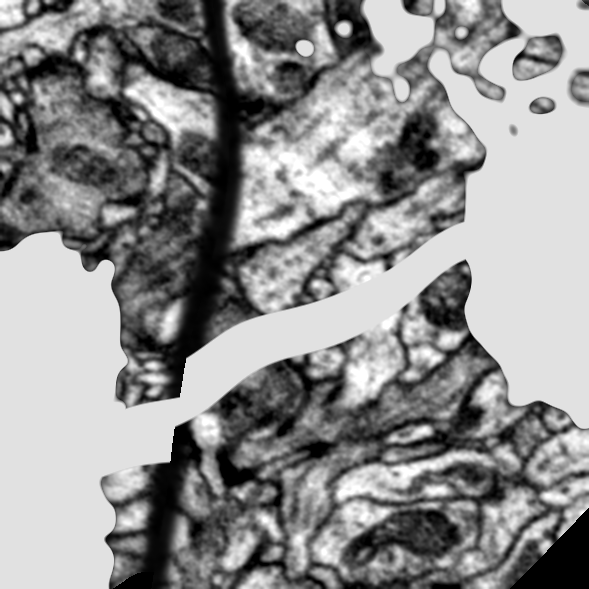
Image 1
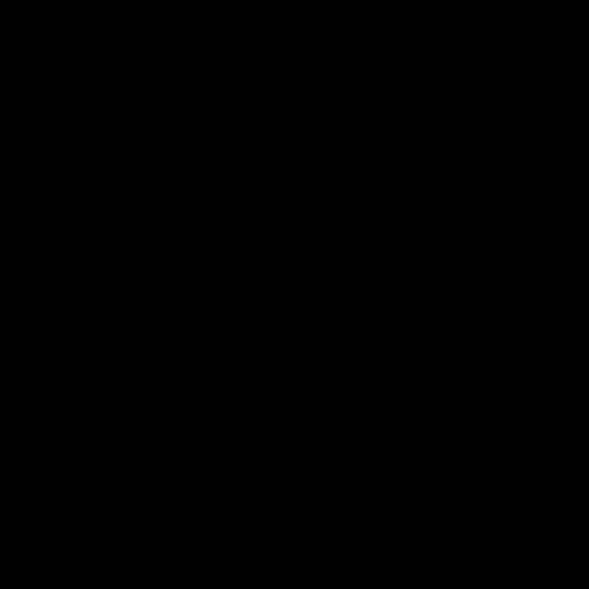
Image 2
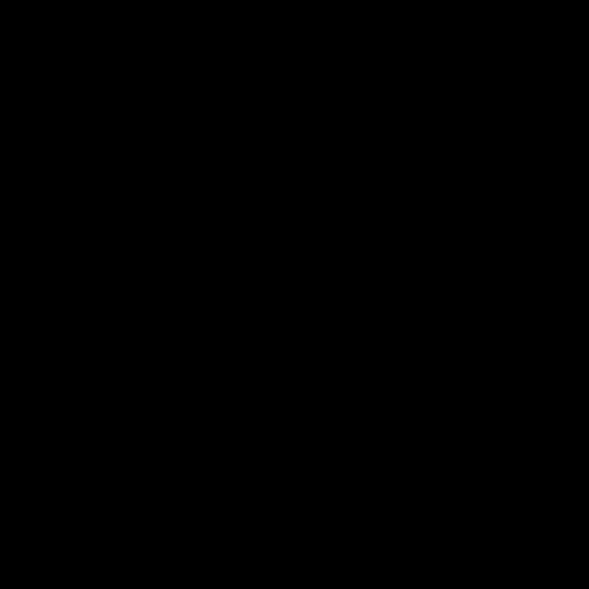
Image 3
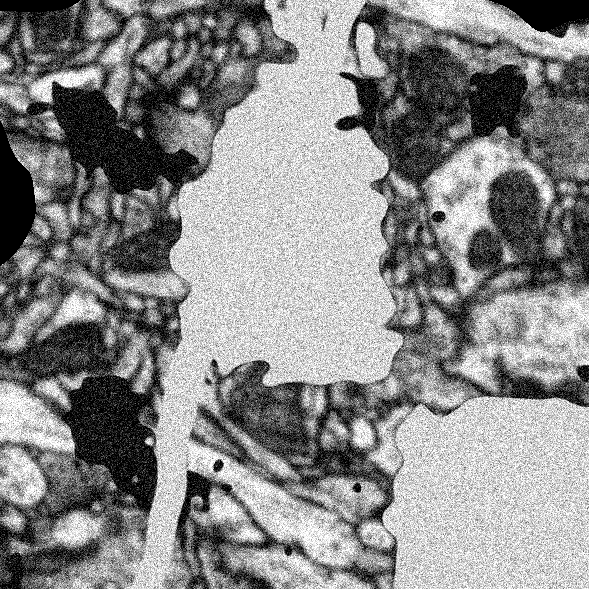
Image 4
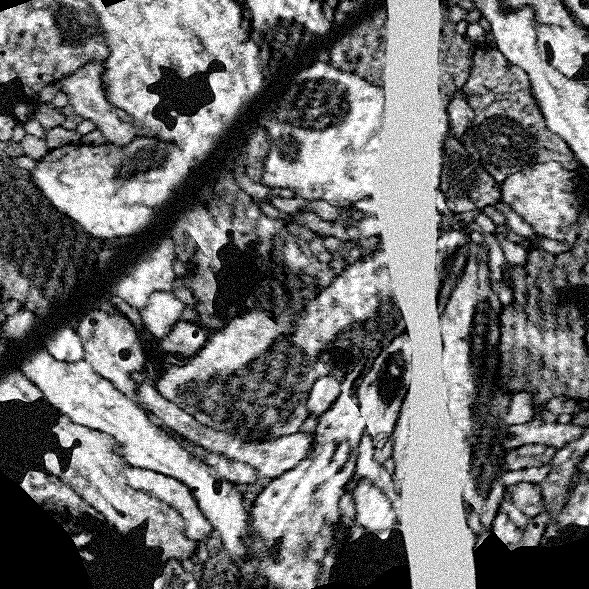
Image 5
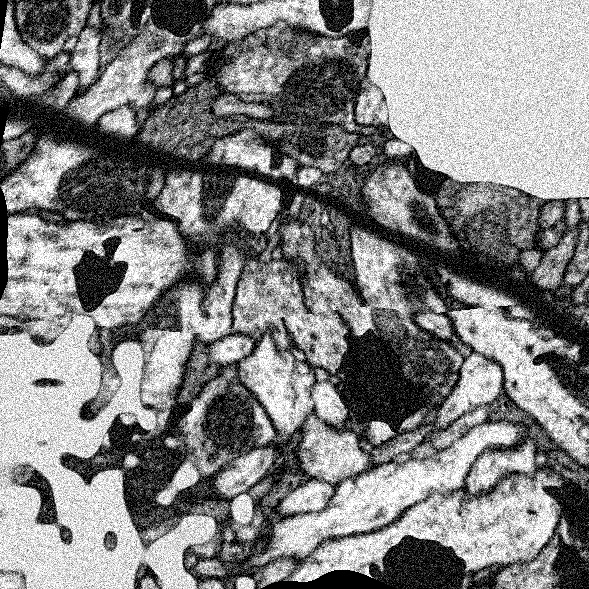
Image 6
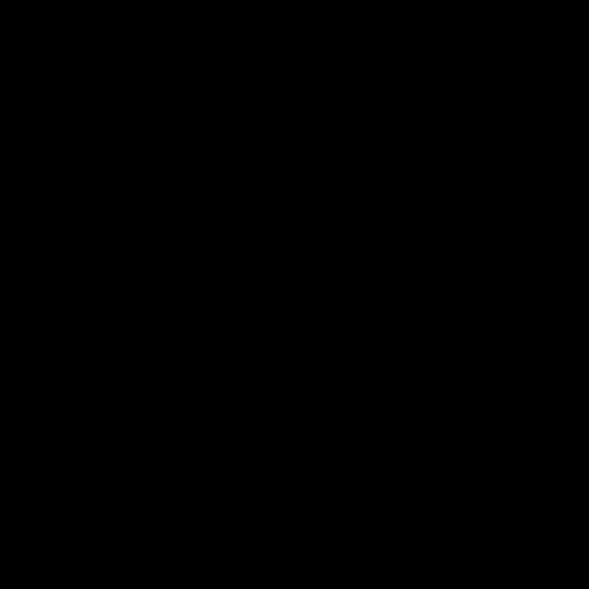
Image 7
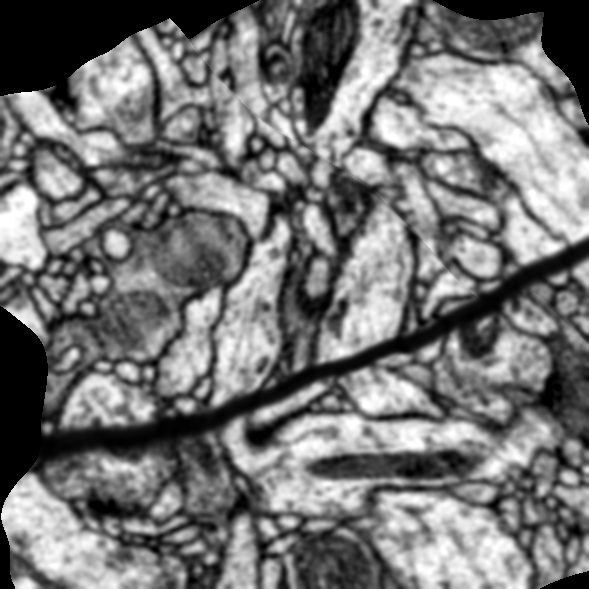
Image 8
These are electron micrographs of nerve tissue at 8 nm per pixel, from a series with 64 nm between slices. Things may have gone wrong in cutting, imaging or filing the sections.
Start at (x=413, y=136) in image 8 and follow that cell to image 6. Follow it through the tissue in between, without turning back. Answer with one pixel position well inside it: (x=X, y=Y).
(x=484, y=472)

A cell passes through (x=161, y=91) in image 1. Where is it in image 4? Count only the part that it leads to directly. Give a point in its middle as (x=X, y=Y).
(x=279, y=404)

